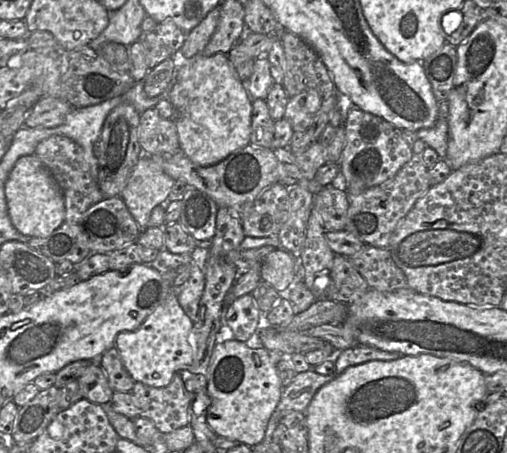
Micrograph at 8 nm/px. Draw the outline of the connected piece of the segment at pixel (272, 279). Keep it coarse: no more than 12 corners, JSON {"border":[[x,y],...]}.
{"border":[[275,249],[261,265],[261,279],[278,292],[296,276],[295,258]]}

